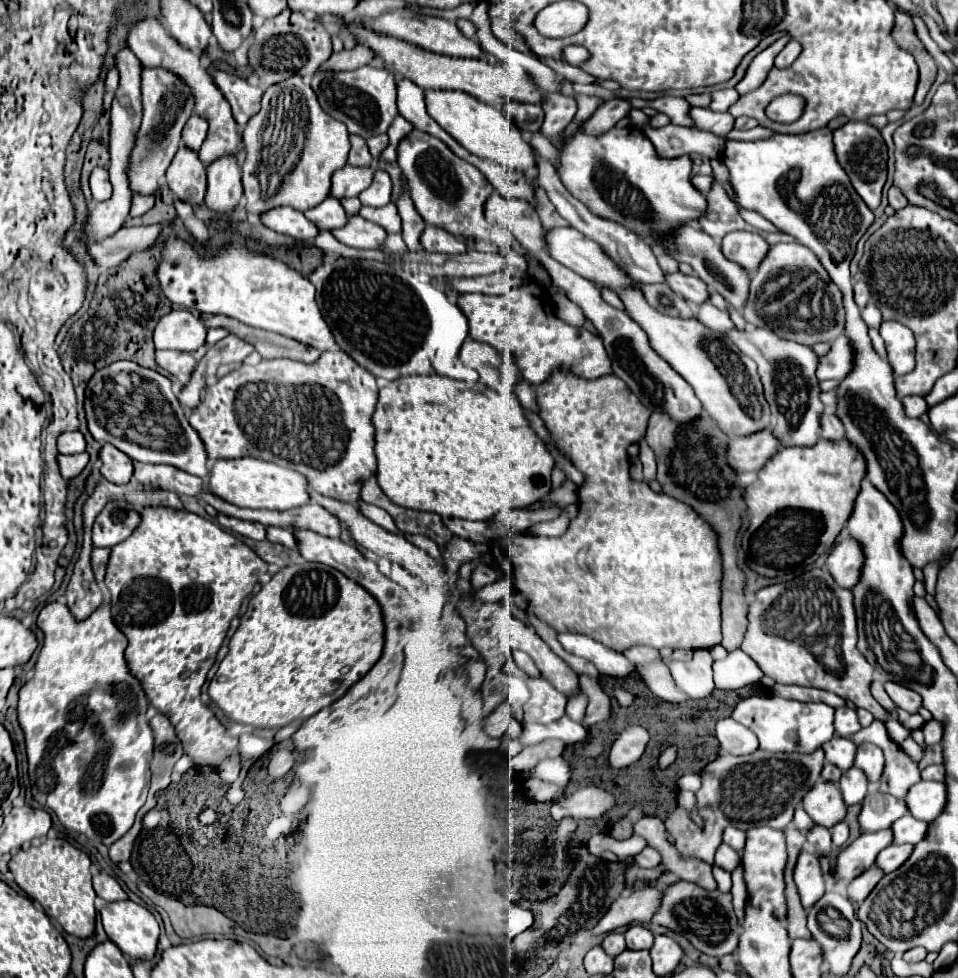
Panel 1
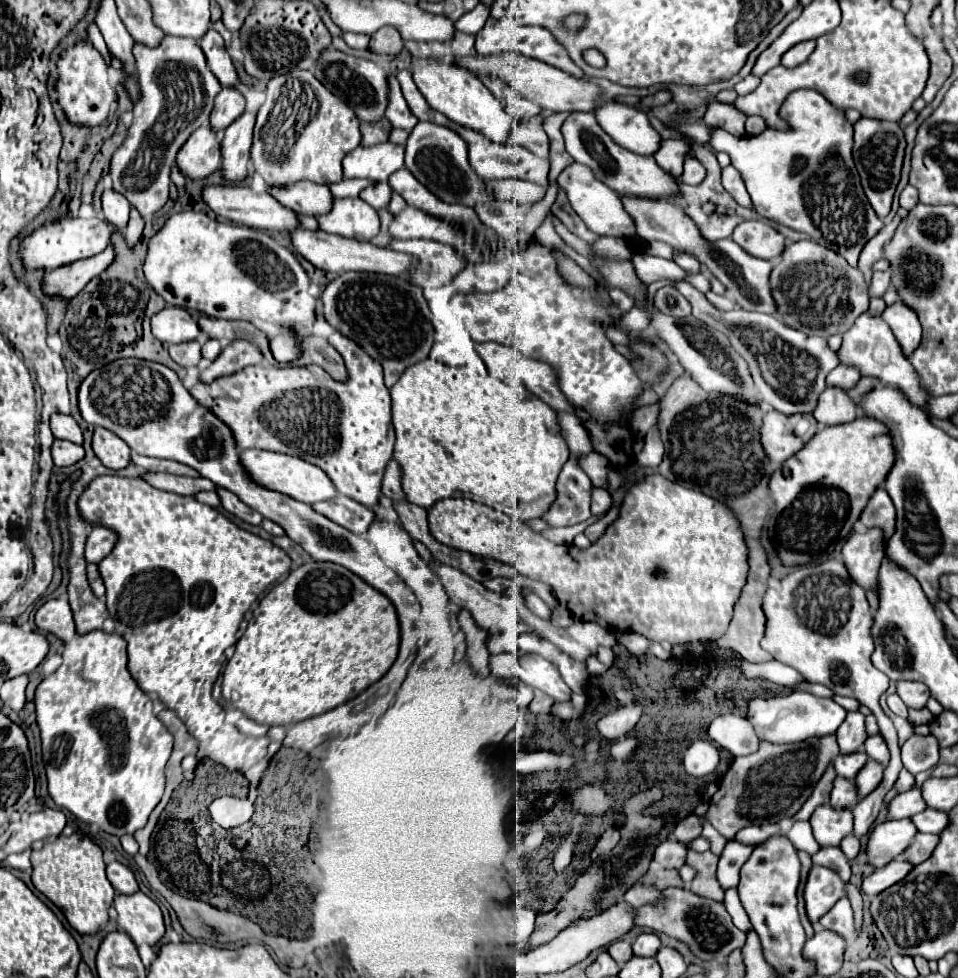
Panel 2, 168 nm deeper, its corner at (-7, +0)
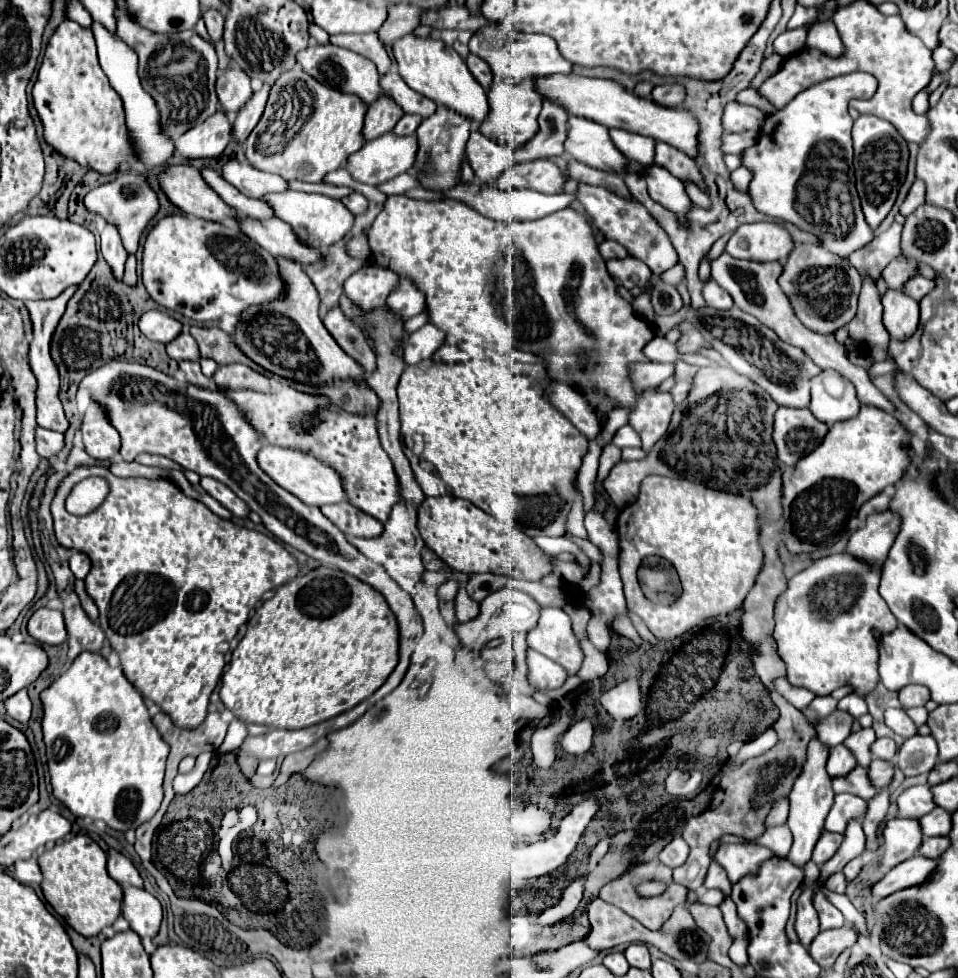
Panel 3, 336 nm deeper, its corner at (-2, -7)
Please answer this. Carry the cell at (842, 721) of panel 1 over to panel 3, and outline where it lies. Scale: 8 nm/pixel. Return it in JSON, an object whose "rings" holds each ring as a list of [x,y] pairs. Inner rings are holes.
{"rings":[[[843,744],[835,746],[831,752],[829,752],[829,760],[827,760],[827,772],[831,778],[835,776],[843,776],[847,774],[849,770],[853,770],[857,766],[857,760],[853,756],[853,752],[849,748],[845,748]]]}

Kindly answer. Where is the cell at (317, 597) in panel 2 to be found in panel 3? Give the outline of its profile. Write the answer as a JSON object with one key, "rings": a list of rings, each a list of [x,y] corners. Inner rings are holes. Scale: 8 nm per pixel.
{"rings":[[[319,566],[283,584],[273,598],[257,608],[247,622],[243,640],[233,652],[229,670],[223,674],[219,696],[225,708],[245,724],[263,724],[283,730],[307,728],[357,706],[381,688],[397,666],[397,648],[397,620],[385,598],[347,572]]]}

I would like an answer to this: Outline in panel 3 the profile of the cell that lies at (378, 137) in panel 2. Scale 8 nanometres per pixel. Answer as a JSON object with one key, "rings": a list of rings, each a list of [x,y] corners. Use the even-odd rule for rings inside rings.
{"rings":[[[379,96],[379,102],[371,104],[365,114],[363,140],[369,142],[373,138],[379,138],[379,136],[391,132],[401,116],[403,116],[403,110],[399,110],[399,106],[393,100]]]}

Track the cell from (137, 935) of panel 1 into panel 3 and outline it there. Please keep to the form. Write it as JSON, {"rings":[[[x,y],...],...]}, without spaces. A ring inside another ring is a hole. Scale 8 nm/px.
{"rings":[[[127,886],[123,888],[121,916],[141,938],[155,938],[161,924],[161,904],[153,894],[145,892],[143,888]]]}

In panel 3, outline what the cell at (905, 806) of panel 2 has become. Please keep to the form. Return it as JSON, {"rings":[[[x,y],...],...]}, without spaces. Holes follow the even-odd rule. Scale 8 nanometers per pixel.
{"rings":[[[929,784],[923,786],[913,786],[907,788],[899,798],[897,798],[897,816],[899,818],[921,818],[923,814],[931,812],[935,808]]]}

